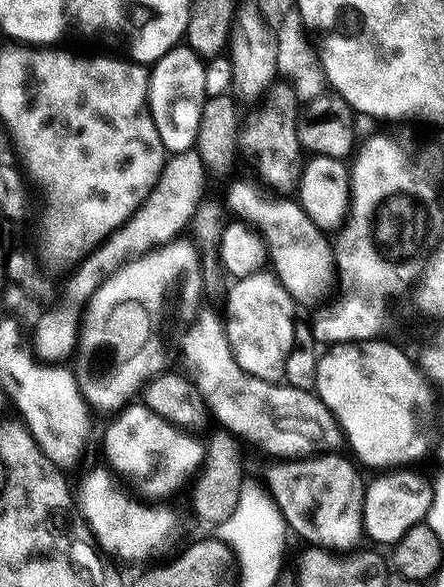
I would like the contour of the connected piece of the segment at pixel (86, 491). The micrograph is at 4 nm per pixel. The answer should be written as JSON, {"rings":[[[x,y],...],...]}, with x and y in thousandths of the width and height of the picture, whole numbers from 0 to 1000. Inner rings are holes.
{"rings":[[[245,796],[198,799],[185,819],[171,825],[171,864],[194,888],[194,898],[218,932],[241,949],[338,954],[390,917],[401,899],[401,879],[365,859],[318,859],[306,847],[291,845],[275,833],[273,821]]]}

